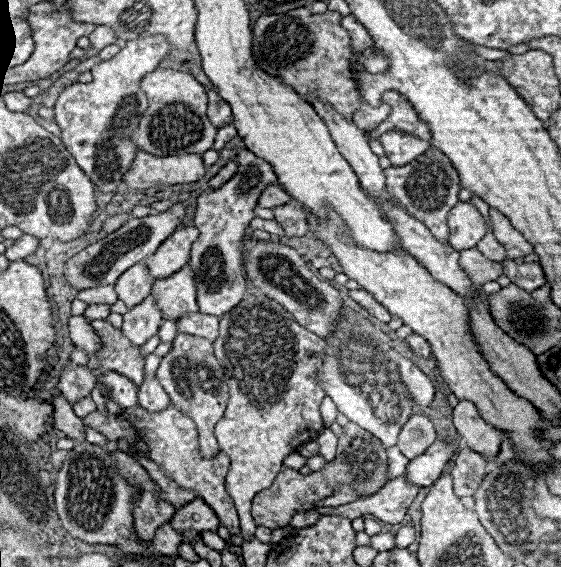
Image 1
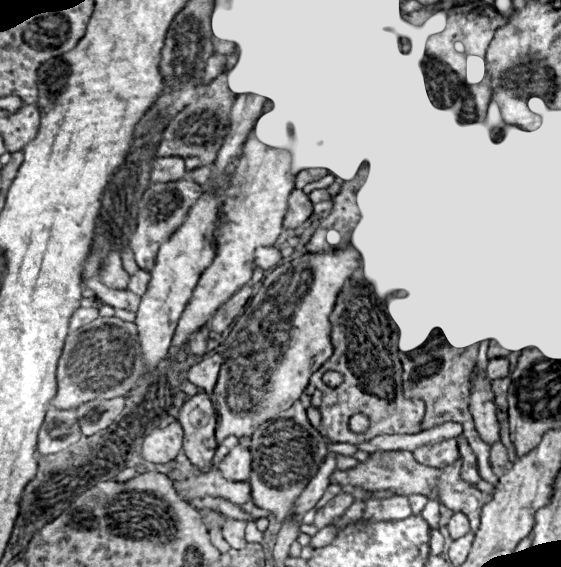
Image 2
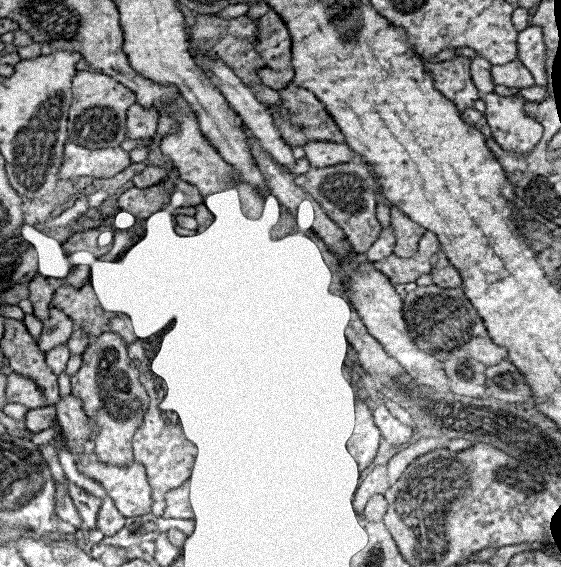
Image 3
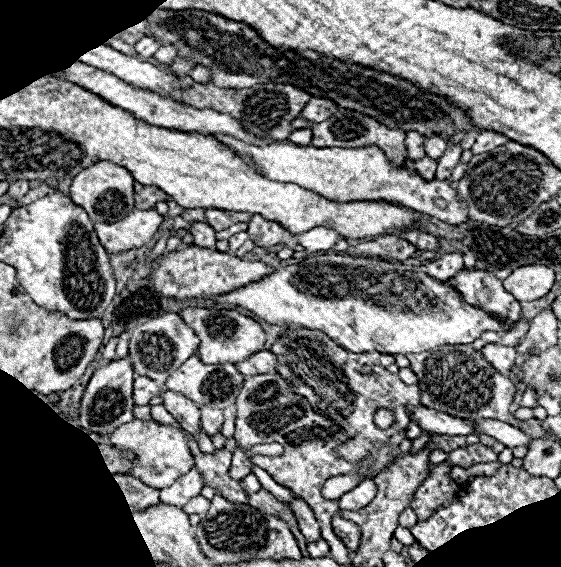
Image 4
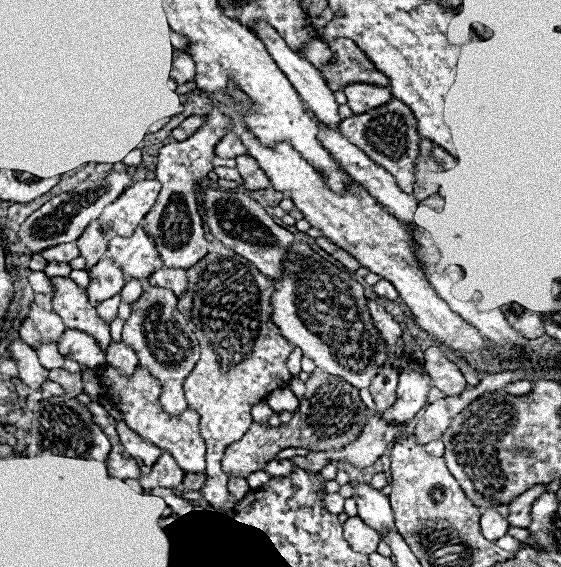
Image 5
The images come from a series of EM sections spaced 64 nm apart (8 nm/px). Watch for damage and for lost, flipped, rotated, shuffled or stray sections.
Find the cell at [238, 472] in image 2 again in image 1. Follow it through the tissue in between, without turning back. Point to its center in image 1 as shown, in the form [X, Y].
[419, 434]

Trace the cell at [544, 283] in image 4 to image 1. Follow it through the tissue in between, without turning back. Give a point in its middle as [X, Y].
[472, 429]

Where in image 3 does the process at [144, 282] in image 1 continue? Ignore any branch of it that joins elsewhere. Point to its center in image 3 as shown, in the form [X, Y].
[41, 294]

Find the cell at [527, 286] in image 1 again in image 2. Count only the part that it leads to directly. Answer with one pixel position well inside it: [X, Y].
[83, 317]

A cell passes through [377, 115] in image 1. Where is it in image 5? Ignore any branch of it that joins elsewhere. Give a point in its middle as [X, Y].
[318, 52]

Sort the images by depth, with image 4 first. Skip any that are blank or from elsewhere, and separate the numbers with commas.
4, 2, 3, 5, 1

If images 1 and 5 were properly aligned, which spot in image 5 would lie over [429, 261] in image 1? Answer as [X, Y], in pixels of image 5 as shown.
[393, 206]

